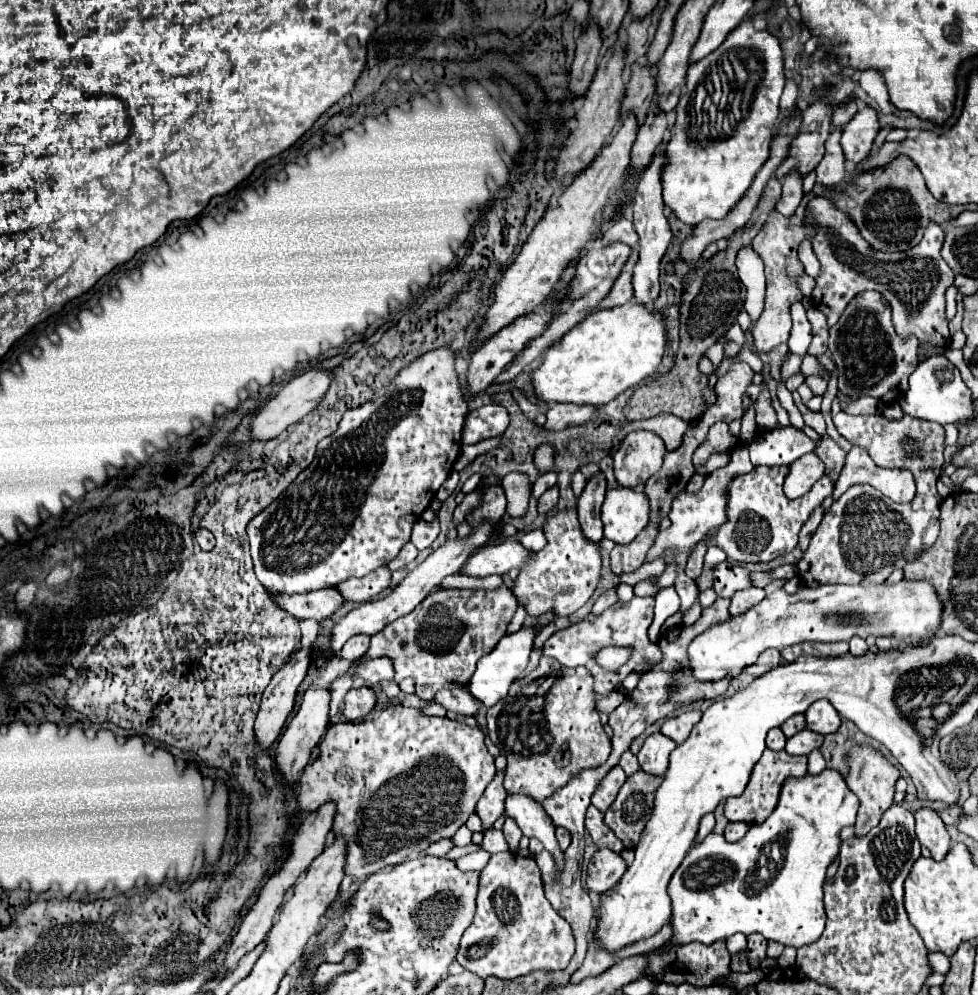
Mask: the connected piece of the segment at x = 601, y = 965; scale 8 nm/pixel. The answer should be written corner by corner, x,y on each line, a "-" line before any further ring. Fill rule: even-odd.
592,928
590,932
590,940
588,940
588,954
586,954
586,960
584,964
580,966
580,970
574,972
574,976
596,976
596,974
602,974
604,970
610,970
612,966
616,964
616,960
604,950
604,948
598,948
596,946
596,928

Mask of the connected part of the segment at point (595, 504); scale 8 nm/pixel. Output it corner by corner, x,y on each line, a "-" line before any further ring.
600,472
592,480
588,480
582,496
578,498
578,520
582,526
582,534
588,542
600,544
602,540
602,522
600,522
600,506
606,494
606,480

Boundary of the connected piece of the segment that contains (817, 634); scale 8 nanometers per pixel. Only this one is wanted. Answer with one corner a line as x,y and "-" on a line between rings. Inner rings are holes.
902,580
898,584
878,584
878,586
818,586
808,588
802,586
794,594
786,594
784,590
776,590
774,594
766,596
760,604
748,608
740,616
728,616
724,622
718,622
710,626
706,632
698,634
694,642
688,646
688,668
692,670
692,676
700,682
716,682
722,678
736,678
740,670
754,664
758,656
768,650
776,648
782,650
792,644
800,644
804,640
808,642
836,642
836,640
850,640
852,636
860,638
884,638
892,636
900,640
904,646
922,646
932,640
932,636
938,632
942,620
942,602
938,598
938,592
932,584
920,580
920,582
908,582

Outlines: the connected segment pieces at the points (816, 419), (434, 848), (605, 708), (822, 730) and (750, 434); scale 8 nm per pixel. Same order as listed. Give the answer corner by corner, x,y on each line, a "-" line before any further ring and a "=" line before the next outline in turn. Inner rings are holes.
794,394
794,404
798,406
798,410
802,412
802,418
804,418
804,424
806,426
810,426
810,428
814,428
820,436
826,436
826,424
824,424
824,418
822,418
822,414
816,414
816,412
810,412
804,404
802,404
802,400
800,400
800,396
798,394
=
442,840
442,842
434,842
432,846
428,846
426,850
422,850
420,854
432,854
432,856
444,856
448,850
452,848
450,840
=
620,688
618,690
612,690
608,696
598,696
594,708
600,714
610,714
610,712
614,712
618,708
618,704
622,702
622,698
624,698
624,692
=
814,702
810,710
806,710
806,728
818,732
822,736
832,734
840,728
840,714
830,706
830,702
=
752,406
742,420
742,442
744,444
752,442
750,438
754,438
754,426
756,426
756,420
754,420
754,406

